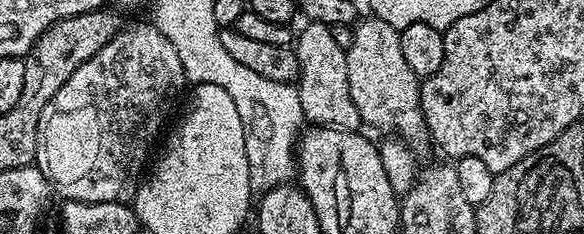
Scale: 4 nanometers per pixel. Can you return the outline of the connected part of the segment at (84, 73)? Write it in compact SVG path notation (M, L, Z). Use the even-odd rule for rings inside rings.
M151 23L136 24L133 28L121 27L116 36L110 38L110 42L106 42L106 46L102 46L102 50L98 50L98 54L94 54L94 58L84 60L82 66L78 66L78 70L74 70L74 74L70 74L66 86L62 86L62 90L58 90L58 94L54 94L54 98L46 106L46 110L40 113L40 129L38 130L38 146L36 147L34 167L59 191L61 188L65 192L63 195L69 200L81 200L95 204L114 202L115 200L131 201L142 183L142 177L145 175L146 165L149 163L148 151L151 150L152 143L155 142L156 135L160 132L160 127L167 122L168 115L172 112L172 99L183 88L186 88L186 81L182 62L178 58L178 50L174 50L174 46L170 46L170 38L166 38L166 34L162 34Z

